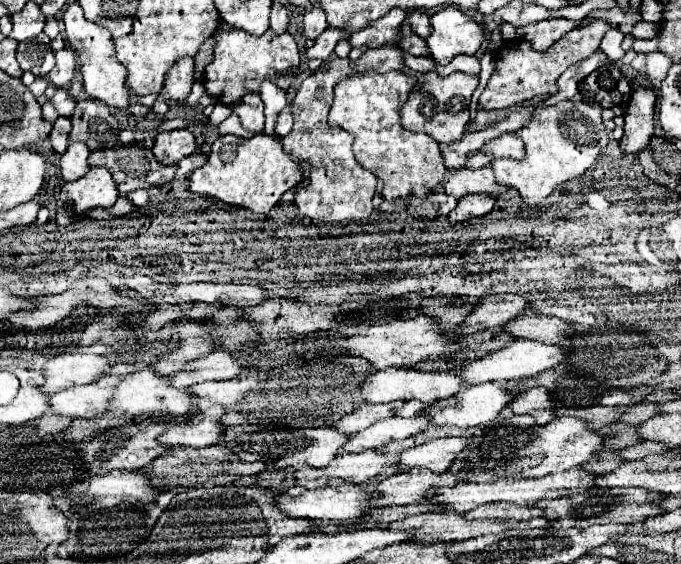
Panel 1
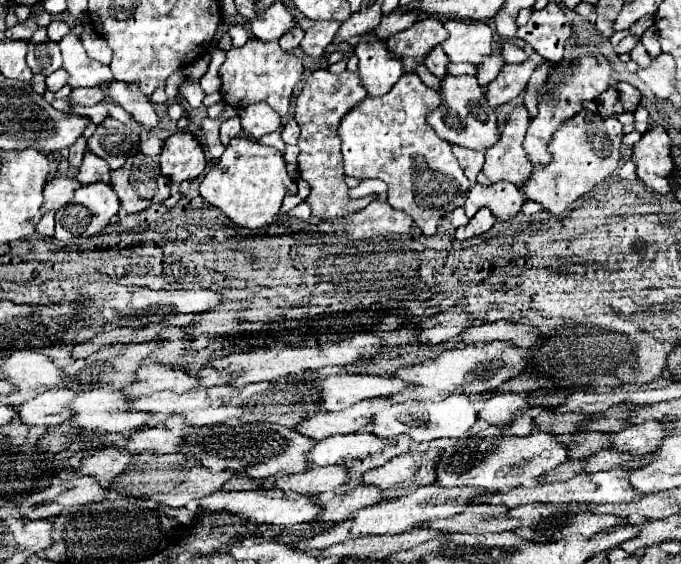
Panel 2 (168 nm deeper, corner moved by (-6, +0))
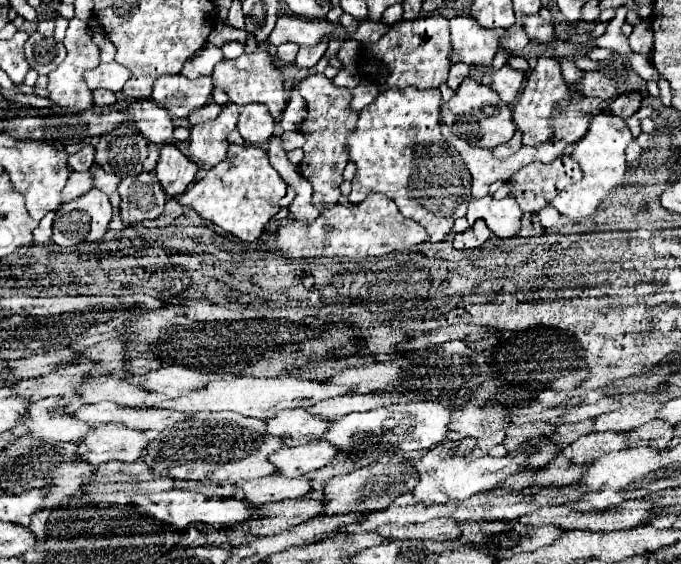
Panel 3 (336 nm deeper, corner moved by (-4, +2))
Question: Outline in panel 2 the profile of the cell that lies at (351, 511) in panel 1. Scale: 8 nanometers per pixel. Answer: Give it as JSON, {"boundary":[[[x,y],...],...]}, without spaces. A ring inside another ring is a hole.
{"boundary":[[[250,490],[250,492],[228,492],[224,496],[220,494],[212,494],[200,500],[200,506],[206,510],[214,510],[214,512],[234,512],[242,518],[248,518],[252,522],[266,522],[266,524],[280,524],[280,526],[294,526],[294,524],[302,524],[302,522],[312,522],[320,516],[322,508],[318,504],[318,496],[300,496],[296,492],[280,492],[276,490]]]}

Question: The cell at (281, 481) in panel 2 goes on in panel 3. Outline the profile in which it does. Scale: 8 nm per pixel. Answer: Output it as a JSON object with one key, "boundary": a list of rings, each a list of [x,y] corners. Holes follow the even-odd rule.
{"boundary":[[[272,474],[272,476],[244,482],[238,488],[236,498],[242,498],[244,502],[260,506],[266,502],[304,498],[308,494],[308,488],[310,488],[310,482],[306,478],[284,478],[280,474]]]}

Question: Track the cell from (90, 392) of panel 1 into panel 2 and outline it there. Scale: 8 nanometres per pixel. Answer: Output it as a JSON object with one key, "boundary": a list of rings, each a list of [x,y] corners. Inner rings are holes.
{"boundary":[[[70,388],[48,390],[18,406],[18,418],[24,424],[34,424],[34,426],[62,424],[74,416],[70,410],[70,402],[76,398],[76,394],[78,392]]]}

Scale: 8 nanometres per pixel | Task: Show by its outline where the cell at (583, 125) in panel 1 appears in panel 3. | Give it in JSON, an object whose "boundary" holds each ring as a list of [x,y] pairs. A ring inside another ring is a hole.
{"boundary":[[[610,114],[592,116],[586,136],[578,140],[574,154],[572,154],[574,160],[578,160],[578,164],[582,166],[582,172],[584,172],[582,184],[568,186],[564,192],[560,192],[552,200],[552,206],[570,220],[588,218],[592,212],[596,212],[600,204],[604,202],[604,198],[612,192],[612,188],[624,184],[624,174],[628,170],[624,150],[630,144],[630,140],[632,140],[632,134],[622,118],[612,118]]]}

